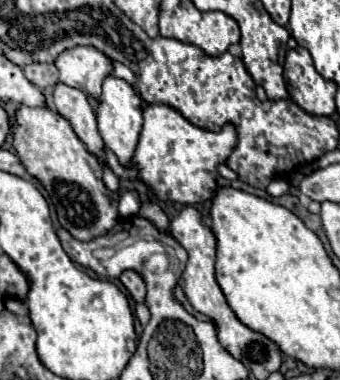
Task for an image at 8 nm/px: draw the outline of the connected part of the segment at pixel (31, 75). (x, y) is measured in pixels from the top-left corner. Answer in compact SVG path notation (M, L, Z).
M32 63L24 65L24 75L28 81L32 81L36 87L52 87L58 83L58 69L54 63Z

